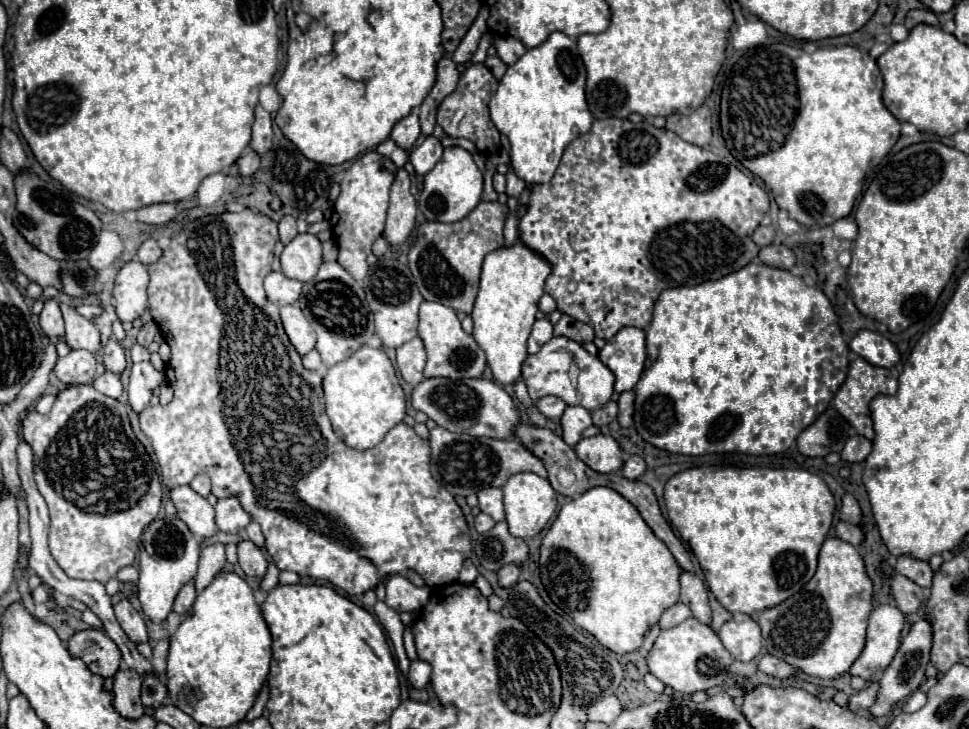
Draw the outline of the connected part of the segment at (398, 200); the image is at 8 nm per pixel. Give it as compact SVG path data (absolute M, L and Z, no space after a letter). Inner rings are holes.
M400 168L390 190L390 208L384 228L384 238L390 246L400 246L408 240L416 226L416 212L416 200L410 194L410 176Z

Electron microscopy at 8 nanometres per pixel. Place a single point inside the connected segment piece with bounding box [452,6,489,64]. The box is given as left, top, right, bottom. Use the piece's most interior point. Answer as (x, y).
(465, 51)

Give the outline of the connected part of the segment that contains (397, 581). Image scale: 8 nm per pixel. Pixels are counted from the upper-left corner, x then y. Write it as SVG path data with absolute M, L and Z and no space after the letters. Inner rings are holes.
M396 574L390 576L386 582L386 604L396 612L414 612L424 608L430 600L430 588L416 588L410 580Z

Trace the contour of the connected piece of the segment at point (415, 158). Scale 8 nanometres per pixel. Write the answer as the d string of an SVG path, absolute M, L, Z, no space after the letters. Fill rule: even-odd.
M428 136L410 154L410 162L412 162L416 174L428 174L428 170L432 170L436 166L436 162L442 158L442 152L444 152L442 142L434 136Z

